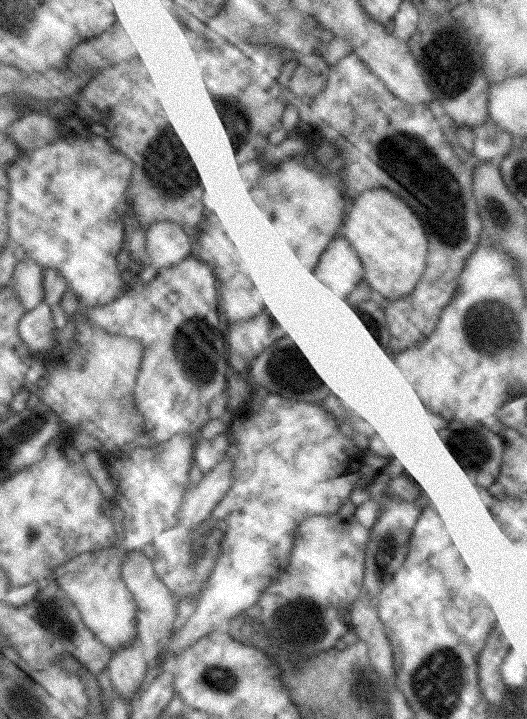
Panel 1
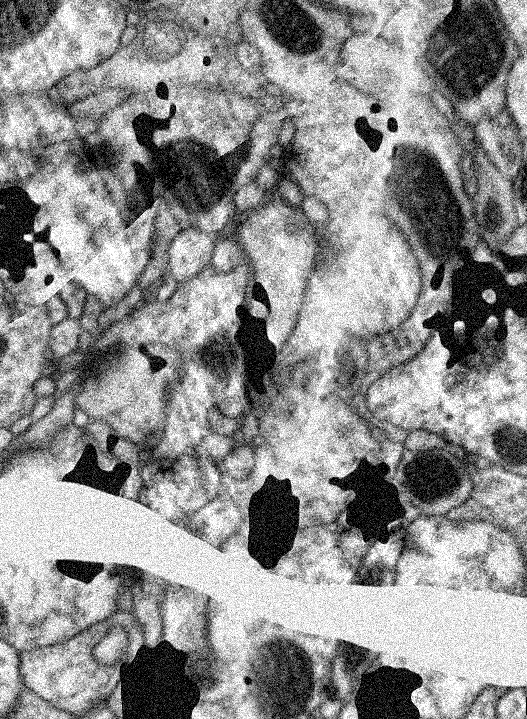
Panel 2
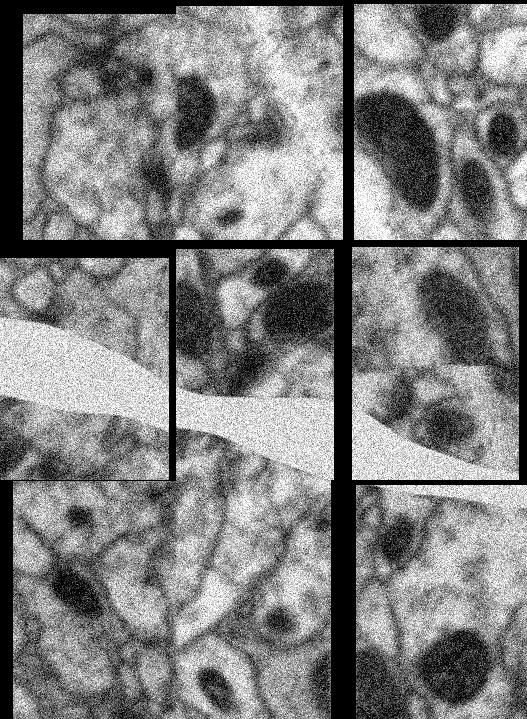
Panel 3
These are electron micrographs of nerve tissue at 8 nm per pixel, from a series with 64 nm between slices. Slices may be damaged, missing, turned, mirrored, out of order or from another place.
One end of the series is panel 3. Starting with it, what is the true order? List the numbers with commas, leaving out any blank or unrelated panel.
3, 1, 2

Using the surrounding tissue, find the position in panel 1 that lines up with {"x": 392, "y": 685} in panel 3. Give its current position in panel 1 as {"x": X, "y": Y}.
{"x": 386, "y": 692}

